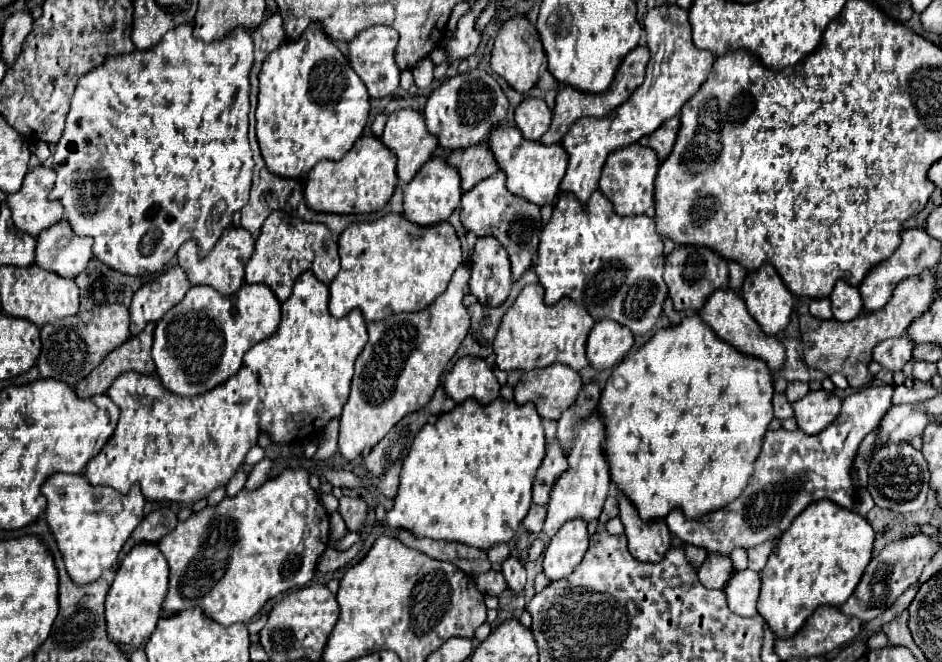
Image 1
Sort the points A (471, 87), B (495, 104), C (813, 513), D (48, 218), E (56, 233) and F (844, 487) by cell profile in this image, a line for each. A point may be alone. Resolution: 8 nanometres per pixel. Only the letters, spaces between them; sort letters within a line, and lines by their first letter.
A B
C
D
E
F

